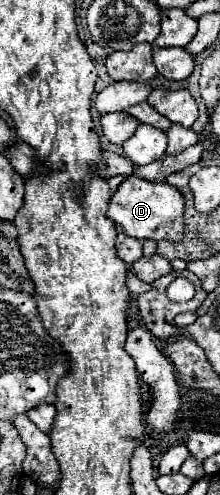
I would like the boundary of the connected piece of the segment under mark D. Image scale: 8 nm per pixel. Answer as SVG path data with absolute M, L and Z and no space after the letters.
M128 176L110 198L106 216L124 226L124 232L138 240L170 240L178 242L184 234L184 198L166 182L148 182Z

